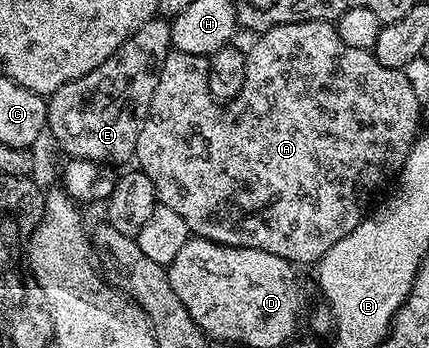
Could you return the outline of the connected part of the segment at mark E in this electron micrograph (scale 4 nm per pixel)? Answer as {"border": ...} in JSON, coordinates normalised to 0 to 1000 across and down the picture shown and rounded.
{"border":[[[359,46],[350,63],[333,69],[266,155],[231,195],[203,207],[203,218],[184,218],[184,230],[166,230],[147,241],[126,270],[112,273],[114,345],[112,382],[124,382],[128,405],[161,454],[207,460],[228,471],[266,471],[291,466],[319,437],[324,368],[333,368],[333,345],[343,345],[343,322],[352,310],[352,276],[361,276],[361,241],[371,241],[371,207],[380,195],[380,172],[389,172],[403,129],[399,72],[382,49]]]}

